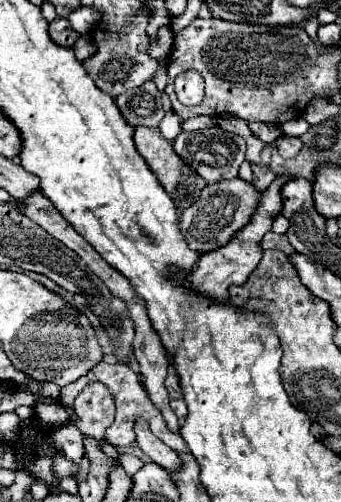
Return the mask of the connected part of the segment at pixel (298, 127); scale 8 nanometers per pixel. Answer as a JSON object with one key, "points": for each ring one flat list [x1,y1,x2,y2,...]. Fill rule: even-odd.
{"points":[[302,117,294,118,284,124,282,124,282,132,288,136,300,137,309,129,309,123]]}

